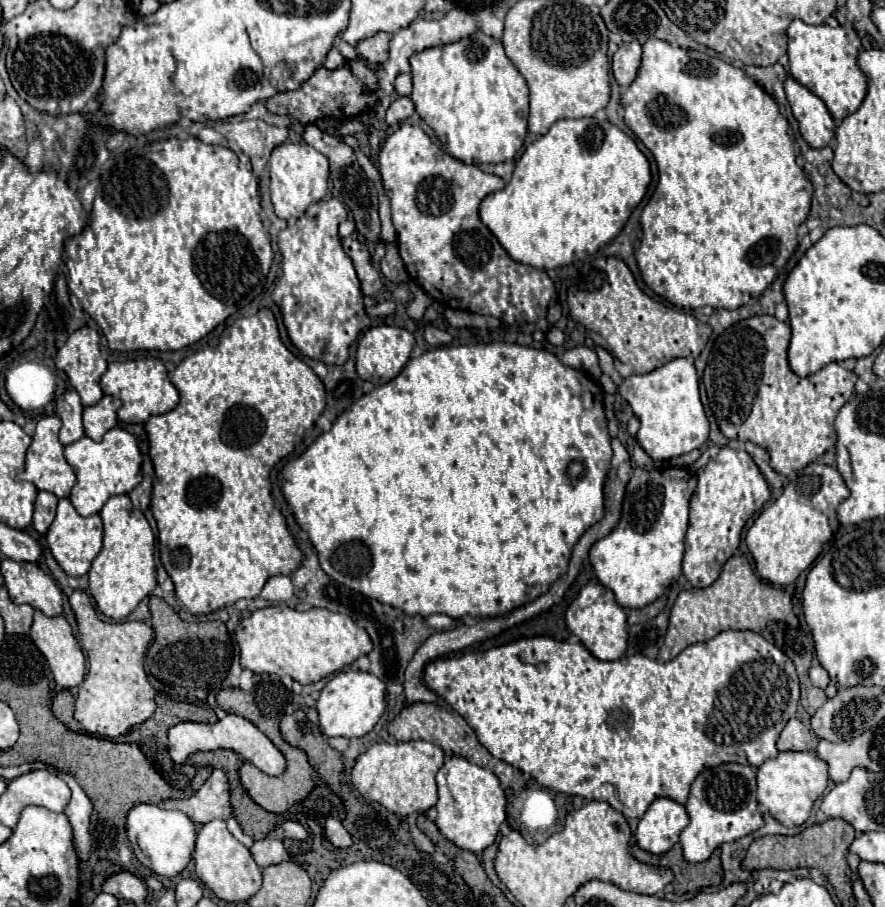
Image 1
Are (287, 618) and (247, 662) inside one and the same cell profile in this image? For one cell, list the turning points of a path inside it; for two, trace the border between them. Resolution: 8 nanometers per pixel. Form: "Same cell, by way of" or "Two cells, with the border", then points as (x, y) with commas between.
Same cell, by way of (291, 621)

